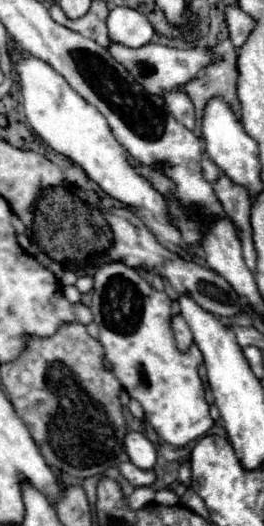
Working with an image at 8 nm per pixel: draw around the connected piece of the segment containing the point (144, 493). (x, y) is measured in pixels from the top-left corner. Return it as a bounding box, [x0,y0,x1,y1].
[127,486,155,509]

